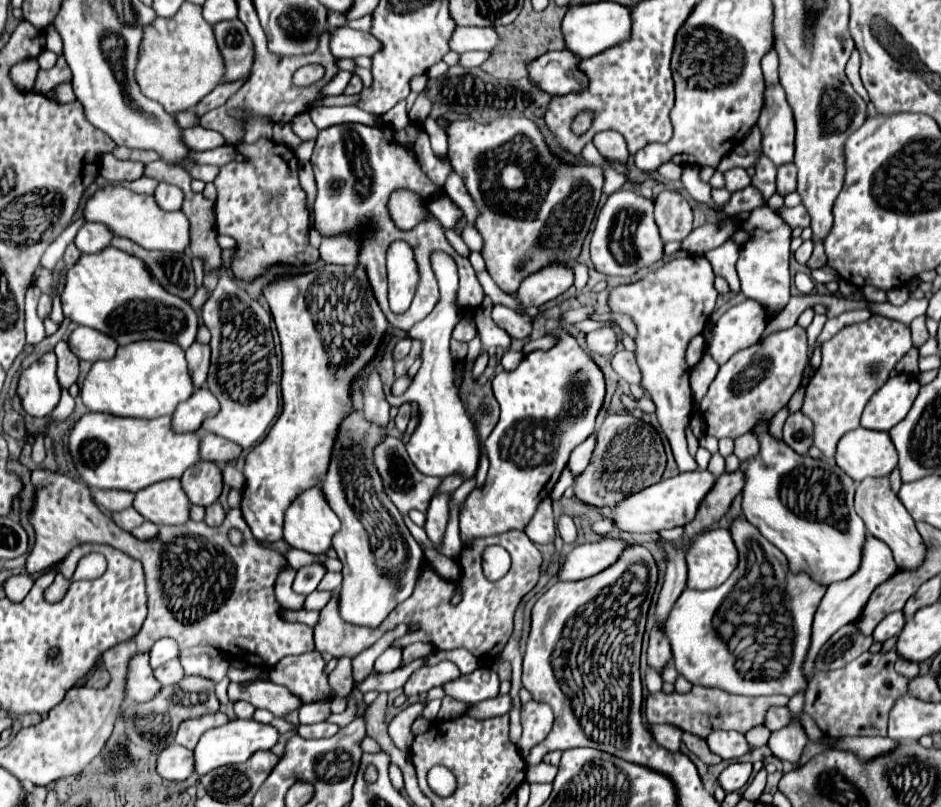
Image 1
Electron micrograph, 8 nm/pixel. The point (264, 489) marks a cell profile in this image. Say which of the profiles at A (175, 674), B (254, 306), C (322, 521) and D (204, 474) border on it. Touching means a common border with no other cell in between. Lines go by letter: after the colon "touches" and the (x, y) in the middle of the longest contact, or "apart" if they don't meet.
A: apart
B: touches (279, 380)
C: touches (291, 503)
D: apart

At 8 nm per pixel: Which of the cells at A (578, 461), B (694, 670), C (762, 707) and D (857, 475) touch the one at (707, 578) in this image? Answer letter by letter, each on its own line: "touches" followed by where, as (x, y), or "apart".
A: apart
B: touches (731, 572)
C: apart
D: apart

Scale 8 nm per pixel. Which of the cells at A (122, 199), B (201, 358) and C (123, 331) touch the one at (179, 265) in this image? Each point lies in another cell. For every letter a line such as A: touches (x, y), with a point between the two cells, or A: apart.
A: touches (148, 249)
B: apart
C: touches (149, 272)

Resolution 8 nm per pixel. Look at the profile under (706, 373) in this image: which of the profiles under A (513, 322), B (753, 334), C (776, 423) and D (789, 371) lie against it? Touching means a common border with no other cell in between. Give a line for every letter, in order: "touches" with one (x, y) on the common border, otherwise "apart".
A: apart
B: touches (712, 357)
C: apart
D: touches (715, 376)

